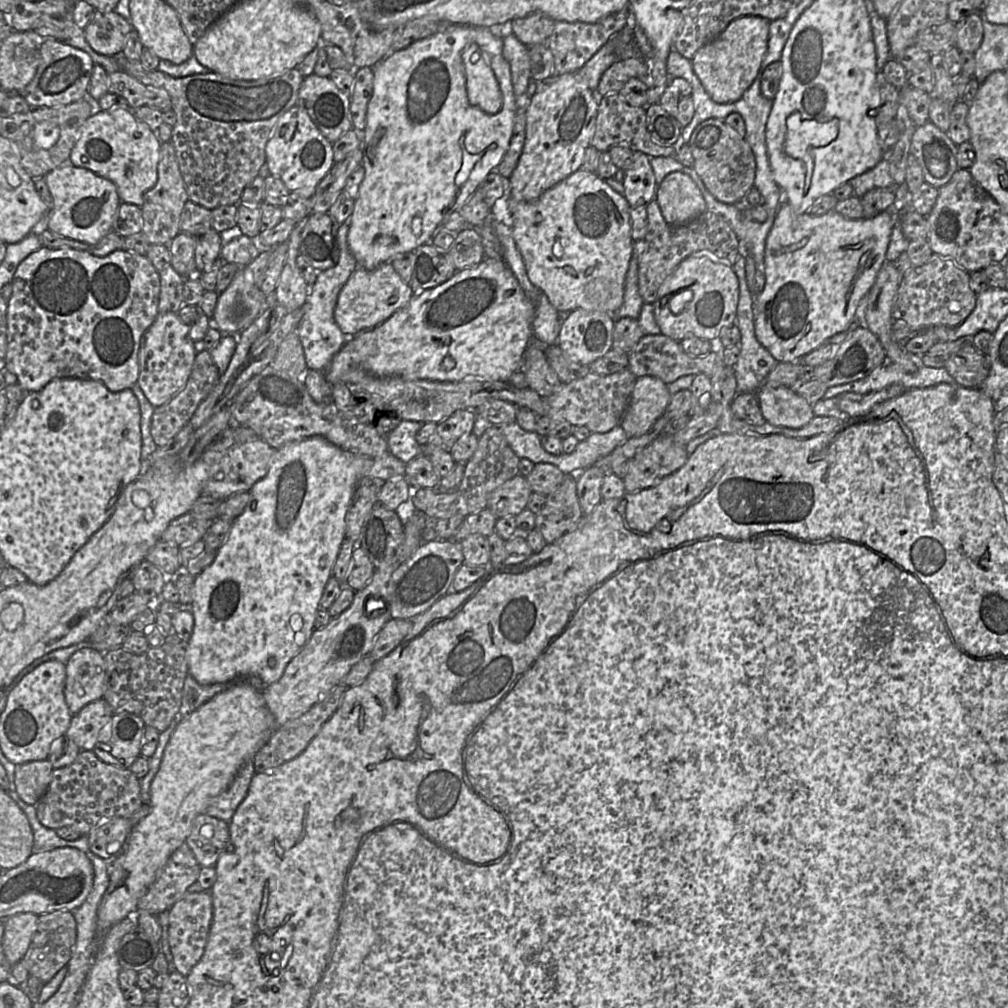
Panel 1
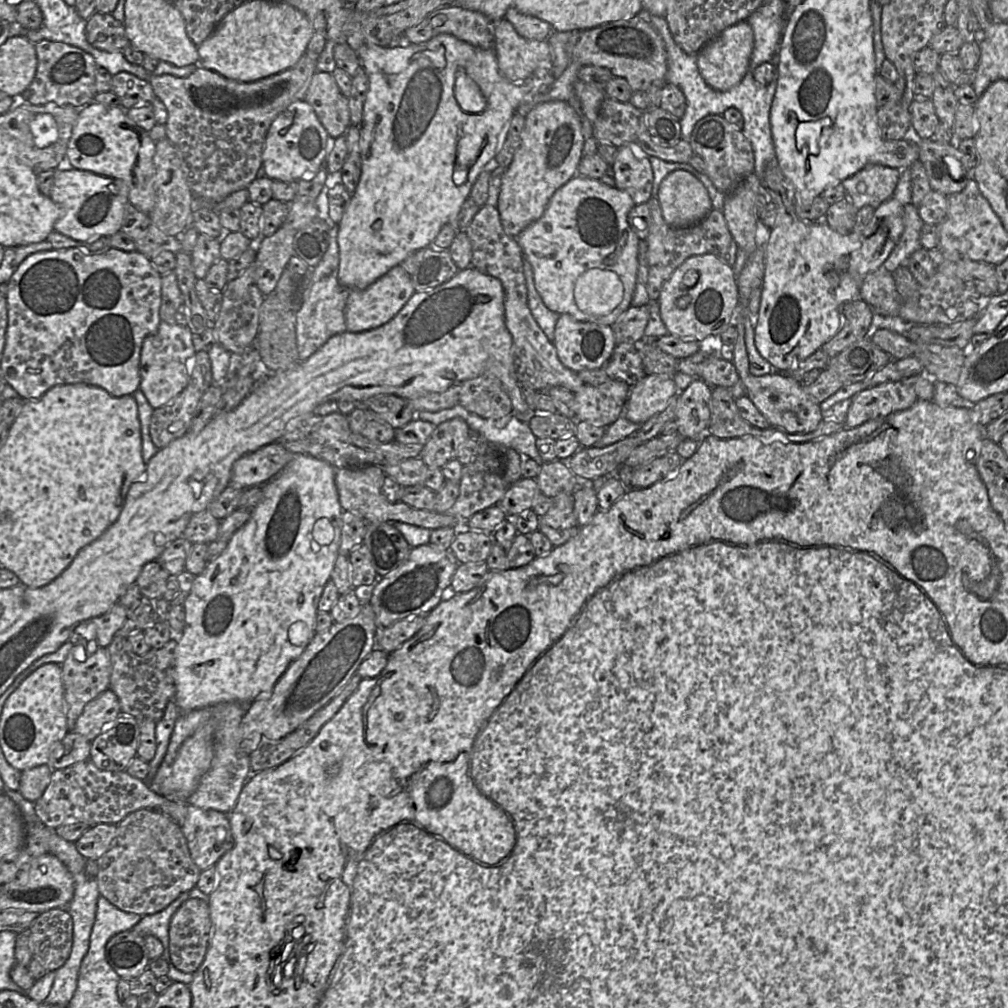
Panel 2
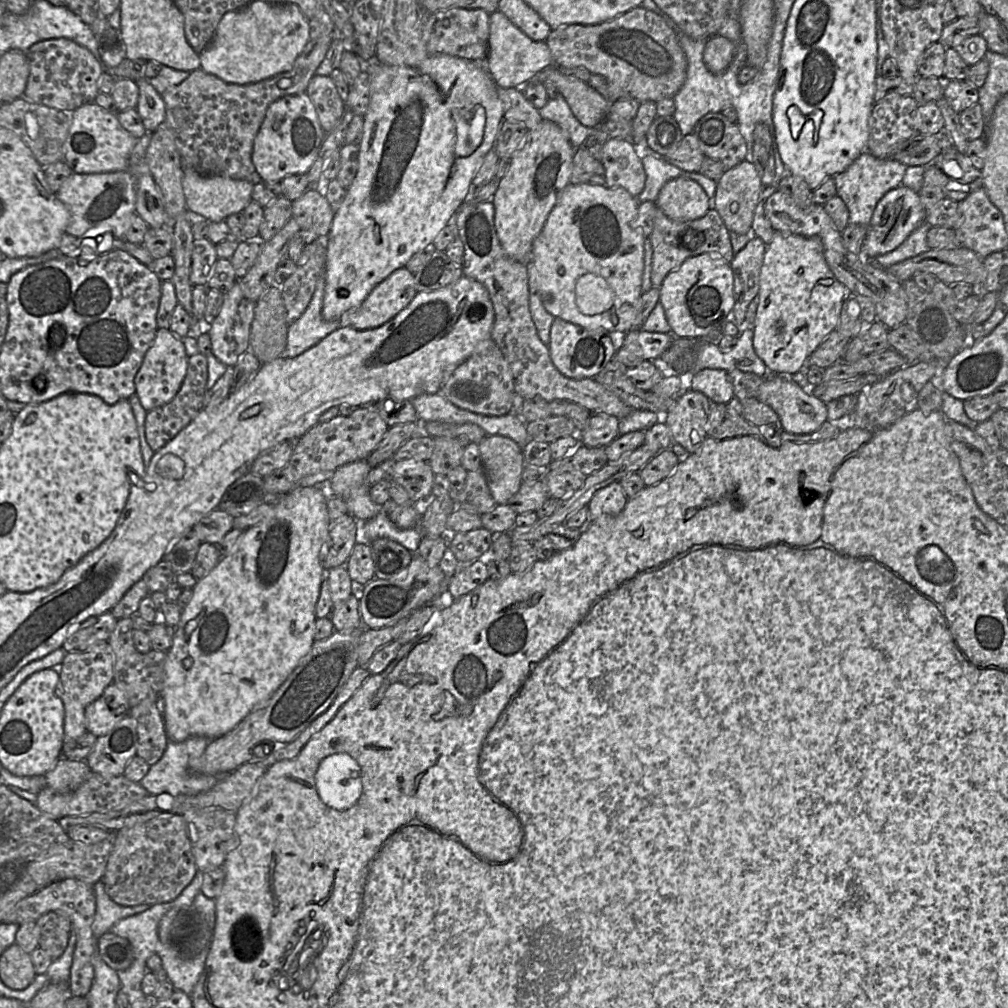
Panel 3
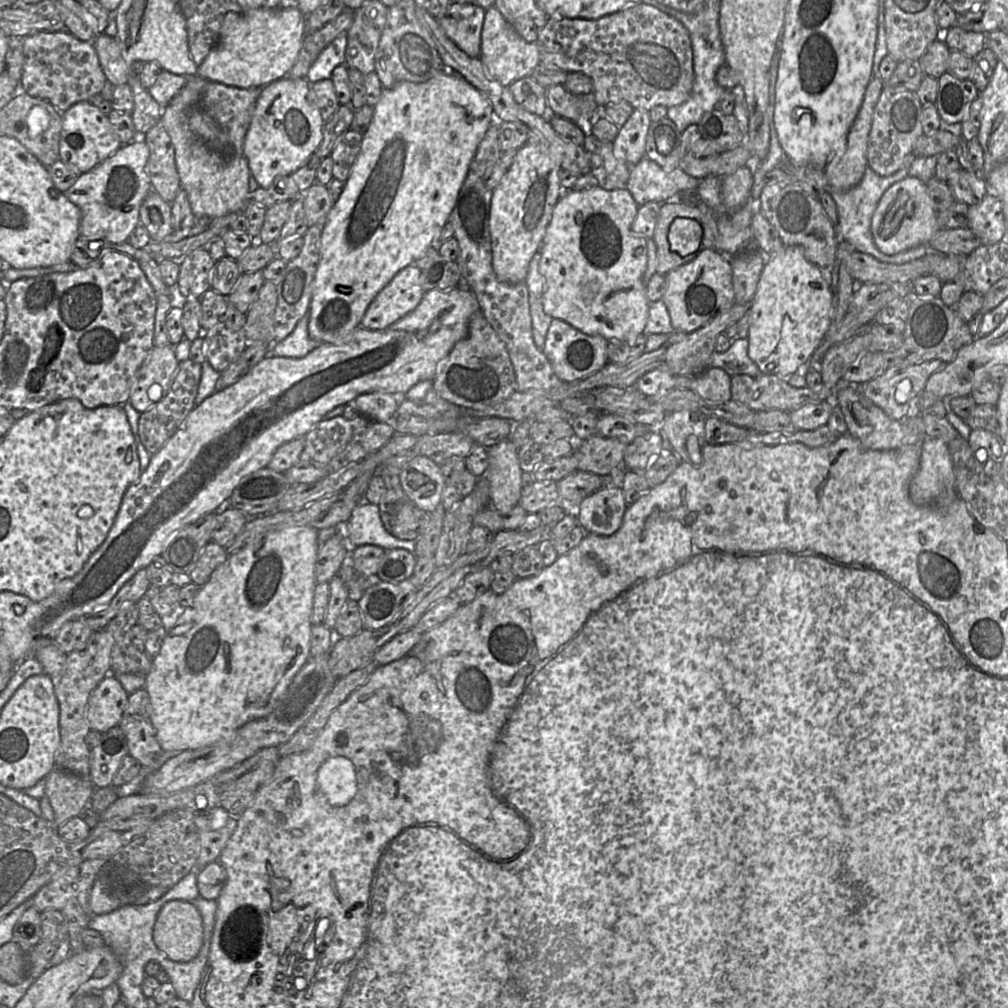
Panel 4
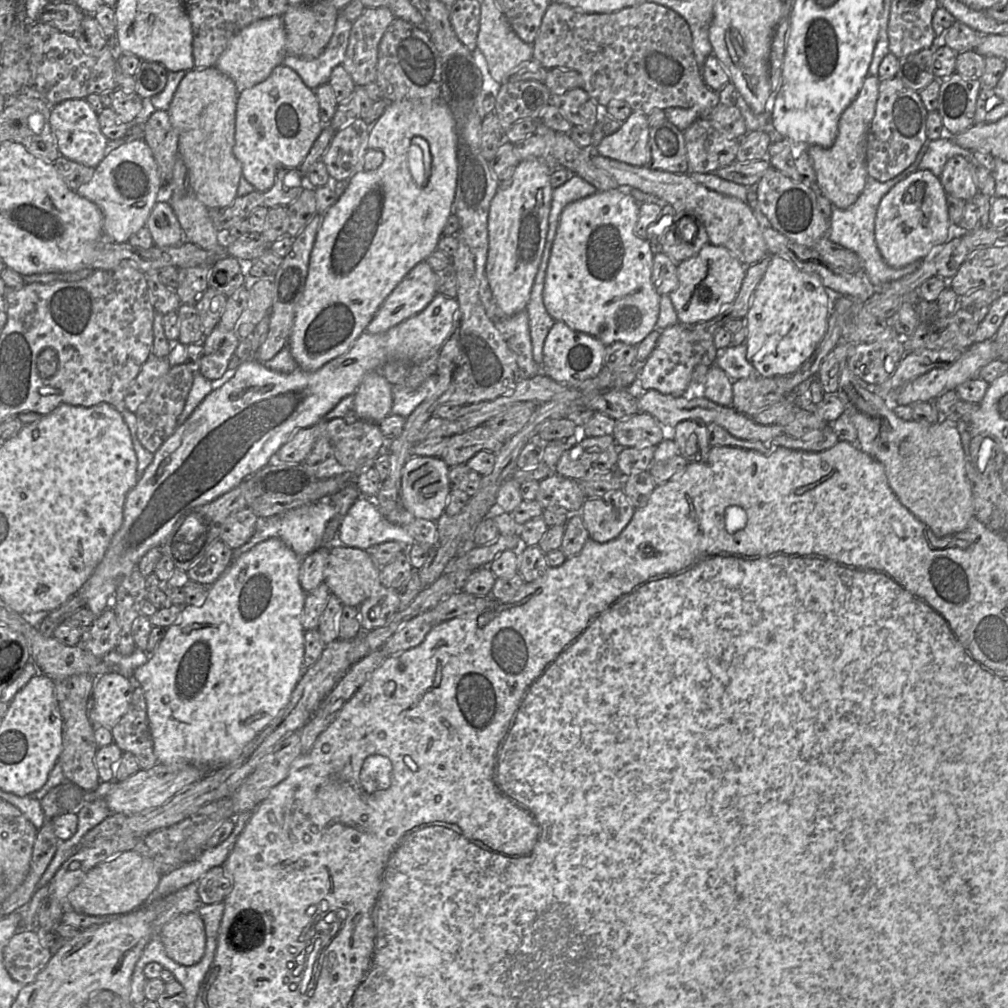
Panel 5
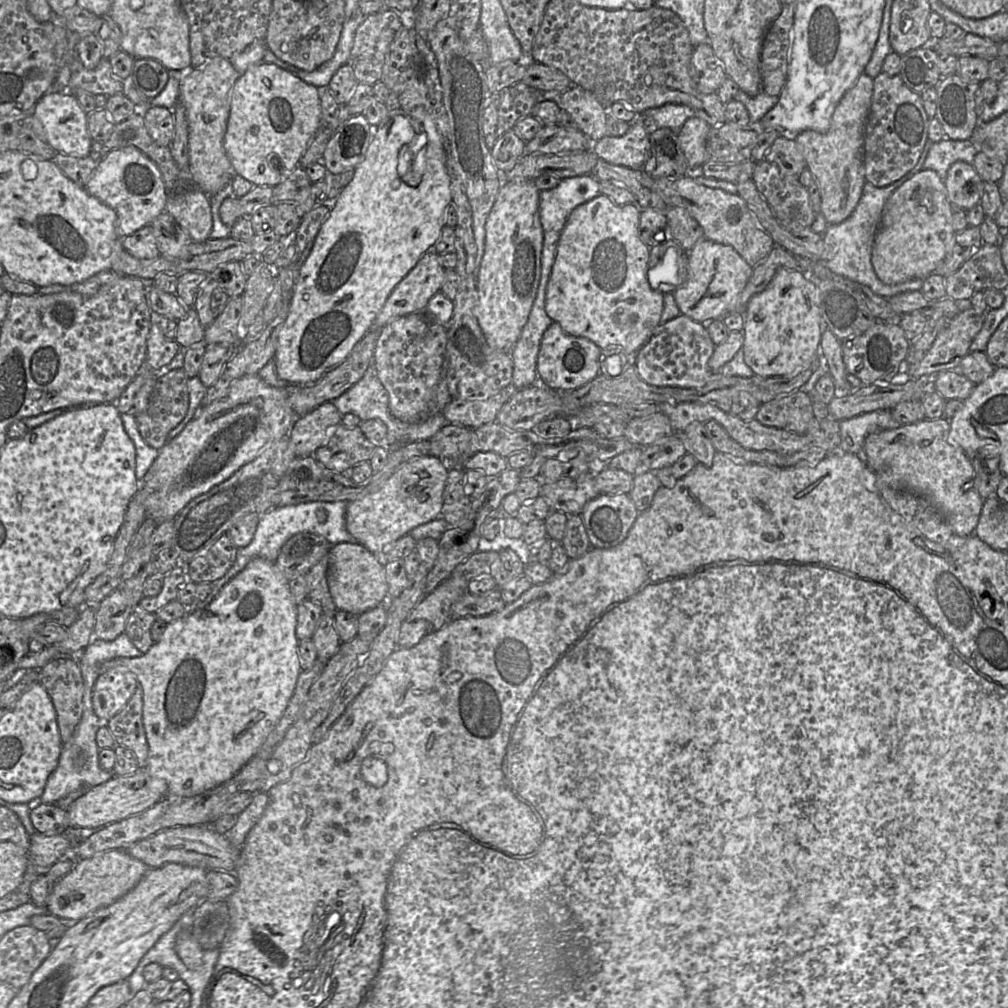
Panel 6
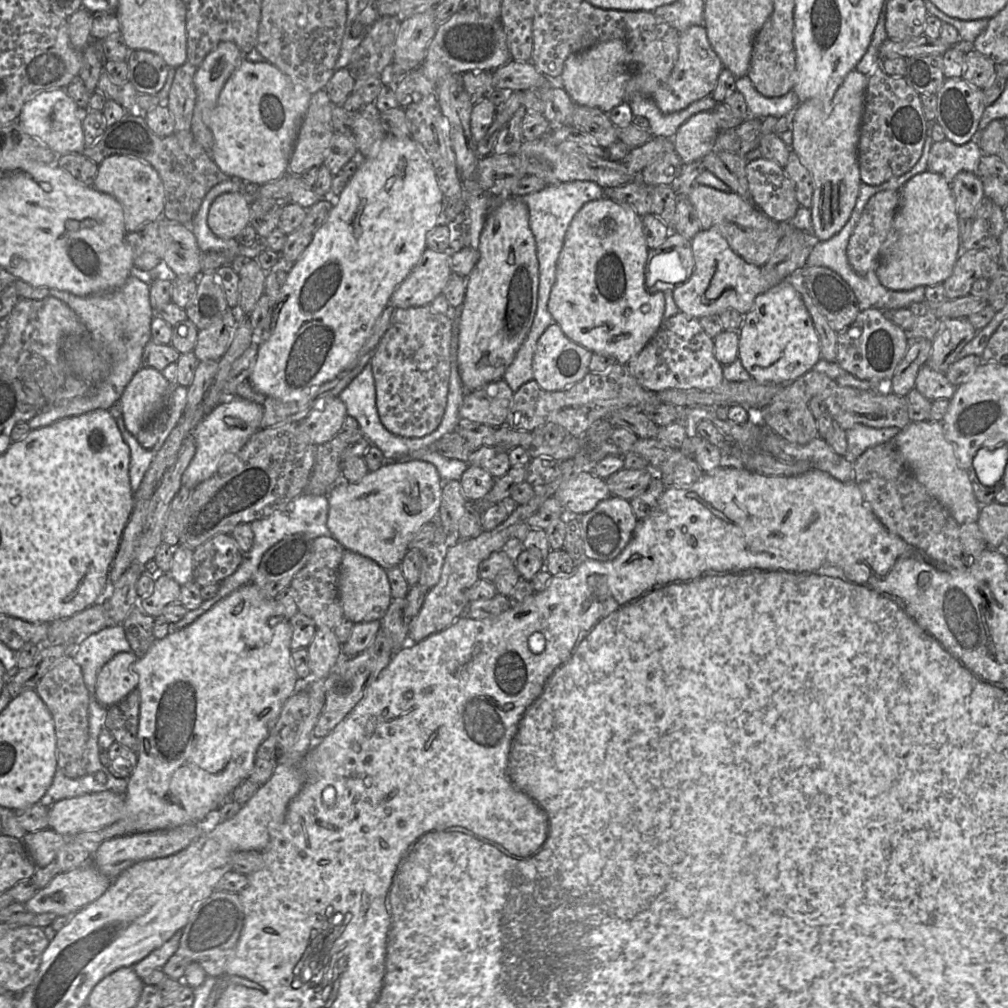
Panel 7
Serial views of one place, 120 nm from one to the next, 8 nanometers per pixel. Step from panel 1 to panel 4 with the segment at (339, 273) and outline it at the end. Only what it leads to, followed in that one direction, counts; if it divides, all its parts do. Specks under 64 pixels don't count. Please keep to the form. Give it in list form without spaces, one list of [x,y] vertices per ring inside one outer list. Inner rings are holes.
[[[308,315],[303,316],[284,340],[270,347],[269,355],[299,359],[318,347],[320,343],[309,336],[308,323]]]

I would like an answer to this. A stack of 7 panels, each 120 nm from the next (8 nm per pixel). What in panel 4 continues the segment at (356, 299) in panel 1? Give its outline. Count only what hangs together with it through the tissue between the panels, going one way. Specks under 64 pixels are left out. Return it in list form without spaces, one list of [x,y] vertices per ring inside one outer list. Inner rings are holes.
[[[415,264],[406,266],[376,295],[368,306],[360,326],[369,330],[382,330],[412,312],[421,302],[425,290],[421,285],[421,269]]]

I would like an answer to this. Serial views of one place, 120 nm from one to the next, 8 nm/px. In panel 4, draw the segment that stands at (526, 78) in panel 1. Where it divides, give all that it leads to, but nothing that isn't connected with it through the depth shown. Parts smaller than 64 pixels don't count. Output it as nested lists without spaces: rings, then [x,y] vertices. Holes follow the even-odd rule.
[[[495,6],[485,10],[479,59],[489,76],[505,87],[521,78],[531,76],[534,68],[540,63],[537,44],[525,41]]]

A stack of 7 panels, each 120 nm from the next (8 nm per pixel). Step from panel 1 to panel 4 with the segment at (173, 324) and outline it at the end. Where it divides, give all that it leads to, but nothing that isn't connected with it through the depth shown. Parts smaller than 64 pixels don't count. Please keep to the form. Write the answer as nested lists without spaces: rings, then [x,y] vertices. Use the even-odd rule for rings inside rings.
[[[154,346],[136,372],[129,401],[140,413],[161,400],[171,388],[179,366],[174,346]]]

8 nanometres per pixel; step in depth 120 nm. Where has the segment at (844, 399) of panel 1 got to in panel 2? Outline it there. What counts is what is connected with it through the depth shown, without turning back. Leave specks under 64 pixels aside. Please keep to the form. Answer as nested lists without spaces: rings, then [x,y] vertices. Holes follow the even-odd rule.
[[[914,375],[862,390],[852,397],[845,427],[855,428],[869,420],[885,418],[894,412],[910,408],[918,400],[917,380],[918,375]]]

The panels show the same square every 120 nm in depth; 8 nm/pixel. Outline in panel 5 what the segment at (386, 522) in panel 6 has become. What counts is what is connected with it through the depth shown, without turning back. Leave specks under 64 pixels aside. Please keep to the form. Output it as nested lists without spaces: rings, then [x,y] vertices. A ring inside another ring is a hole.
[[[428,456],[410,457],[402,469],[401,478],[401,499],[406,510],[416,518],[437,522],[445,511],[451,491],[448,473],[449,467],[442,458]]]

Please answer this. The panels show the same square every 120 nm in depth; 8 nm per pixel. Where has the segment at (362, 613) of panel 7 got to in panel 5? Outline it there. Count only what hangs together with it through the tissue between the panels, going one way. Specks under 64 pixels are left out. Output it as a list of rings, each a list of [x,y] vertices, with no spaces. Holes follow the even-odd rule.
[[[333,544],[323,581],[343,605],[359,607],[382,586],[380,567],[366,550]]]

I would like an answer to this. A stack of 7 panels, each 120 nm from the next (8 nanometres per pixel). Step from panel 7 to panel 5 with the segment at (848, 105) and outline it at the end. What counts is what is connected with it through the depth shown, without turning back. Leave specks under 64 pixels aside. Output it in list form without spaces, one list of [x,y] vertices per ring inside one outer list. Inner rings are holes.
[[[867,76],[851,104],[841,114],[838,123],[838,134],[833,146],[824,148],[819,145],[807,147],[816,182],[832,206],[840,209],[850,207],[864,189],[868,176],[866,166],[867,136],[875,116],[879,97],[880,78]]]

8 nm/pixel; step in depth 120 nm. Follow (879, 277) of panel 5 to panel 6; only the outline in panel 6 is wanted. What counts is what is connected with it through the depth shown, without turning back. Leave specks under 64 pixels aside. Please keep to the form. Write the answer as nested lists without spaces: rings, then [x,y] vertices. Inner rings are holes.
[[[928,138],[916,165],[896,182],[885,187],[875,187],[866,181],[863,186],[862,195],[852,214],[839,224],[827,225],[826,231],[822,234],[825,251],[820,261],[822,261],[828,269],[848,280],[868,286],[875,294],[885,298],[889,298],[902,292],[921,290],[924,279],[920,278],[913,278],[895,285],[883,283],[877,277],[873,269],[871,256],[885,202],[901,184],[910,179],[920,170],[923,170],[923,164],[931,146],[932,141]]]

